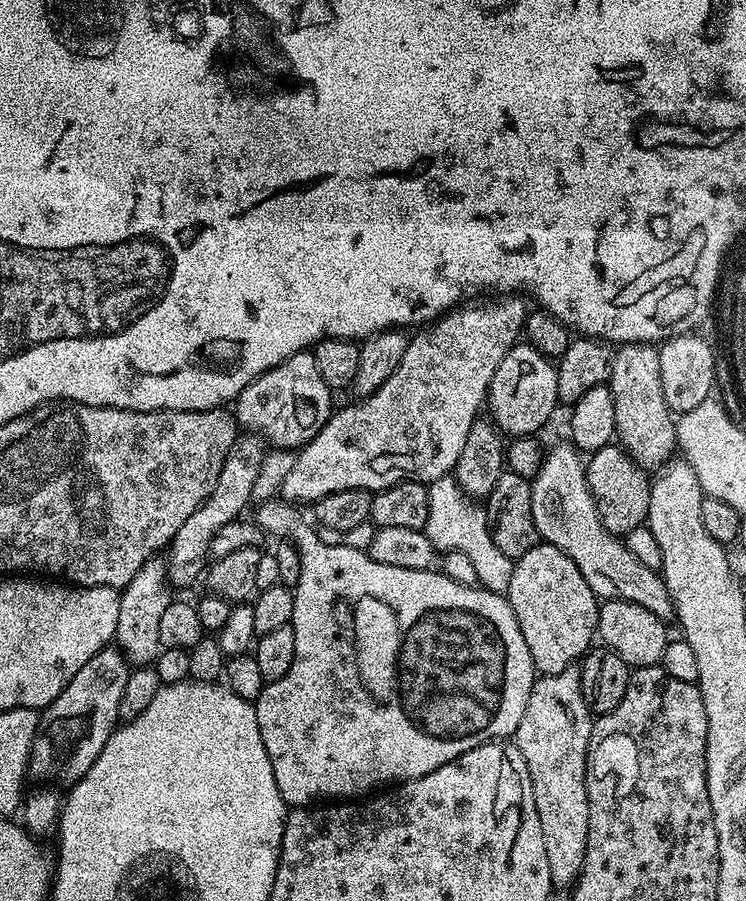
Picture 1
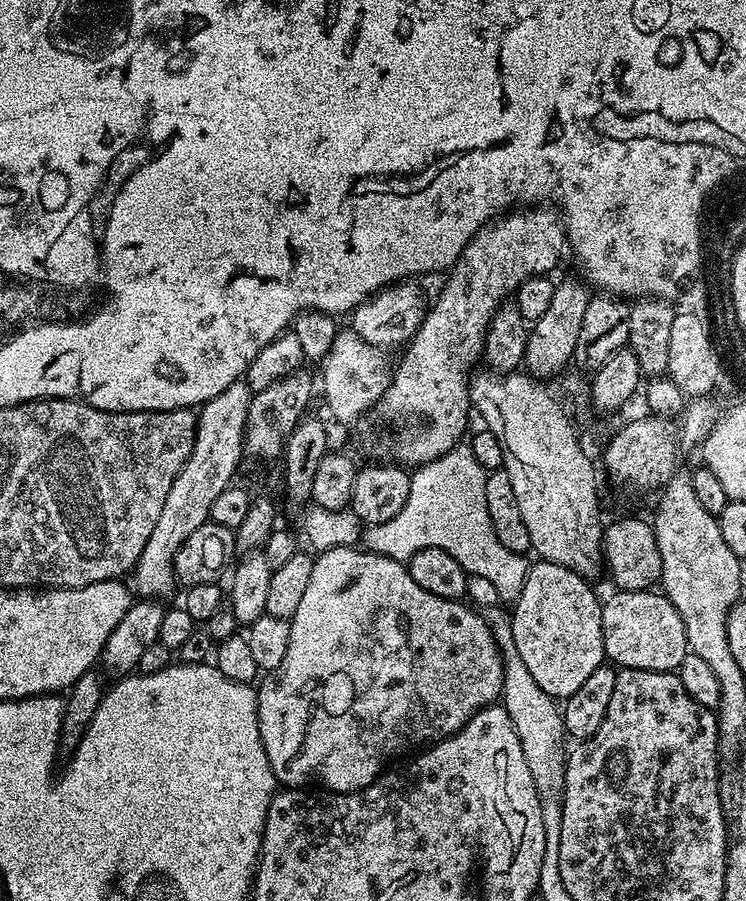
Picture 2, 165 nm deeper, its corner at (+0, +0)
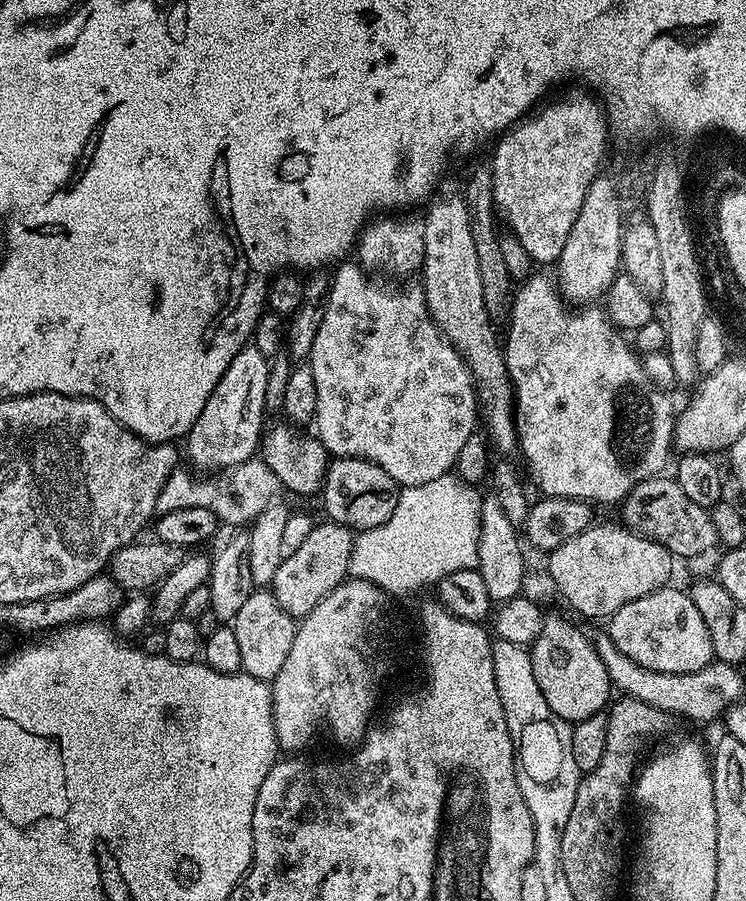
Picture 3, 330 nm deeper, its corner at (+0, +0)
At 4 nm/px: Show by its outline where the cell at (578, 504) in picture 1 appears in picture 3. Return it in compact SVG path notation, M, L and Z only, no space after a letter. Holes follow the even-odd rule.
M460 194L435 200L427 205L428 216L423 217L422 287L426 306L430 310L432 321L440 327L440 333L468 363L476 385L478 412L483 419L484 416L488 419L487 435L491 443L495 447L497 444L504 451L501 453L508 454L518 444L514 419L514 389L508 378L508 367L504 365L501 337L496 337L496 332L492 329L494 324L482 298L482 270L478 270L478 250L475 249L474 234L470 230L468 205Z

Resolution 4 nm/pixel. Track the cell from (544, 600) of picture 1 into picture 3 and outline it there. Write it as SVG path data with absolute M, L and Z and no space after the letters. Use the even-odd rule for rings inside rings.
M545 615L530 651L538 690L542 690L546 706L550 706L558 718L573 725L609 707L614 696L612 680L606 674L593 637L588 637L574 621L564 616Z

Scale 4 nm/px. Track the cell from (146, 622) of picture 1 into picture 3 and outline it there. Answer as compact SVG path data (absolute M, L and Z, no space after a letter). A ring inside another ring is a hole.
M253 344L245 345L231 359L184 440L186 454L197 471L220 471L255 457L265 427L269 363Z

